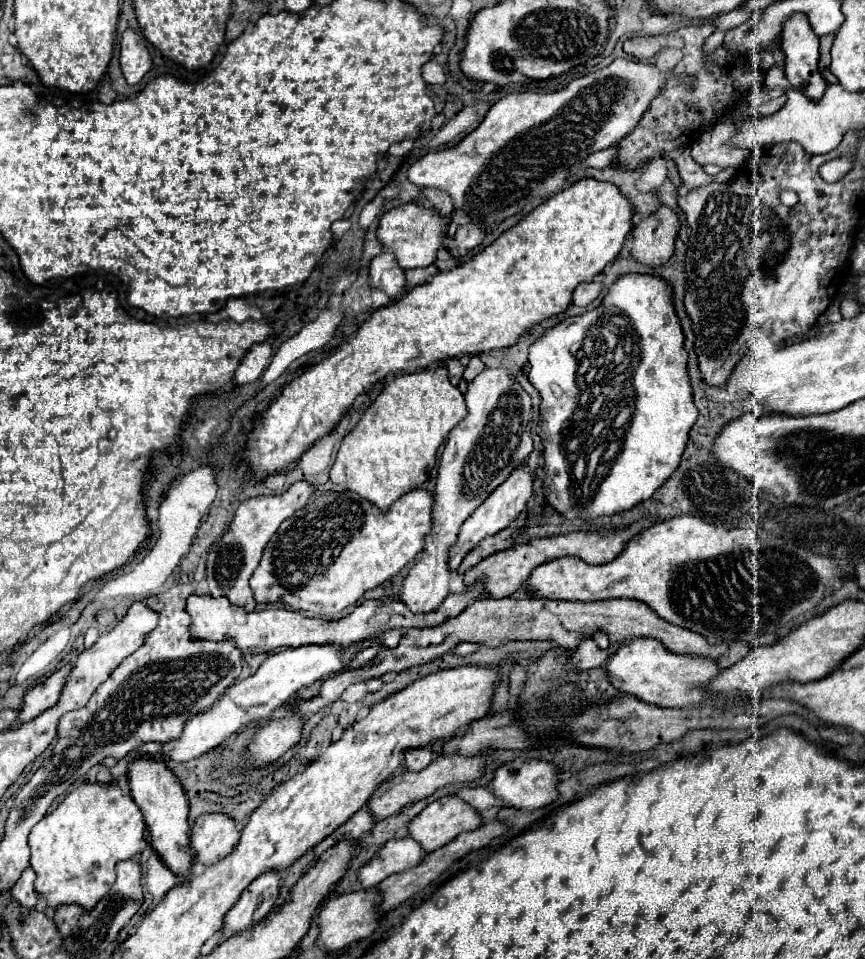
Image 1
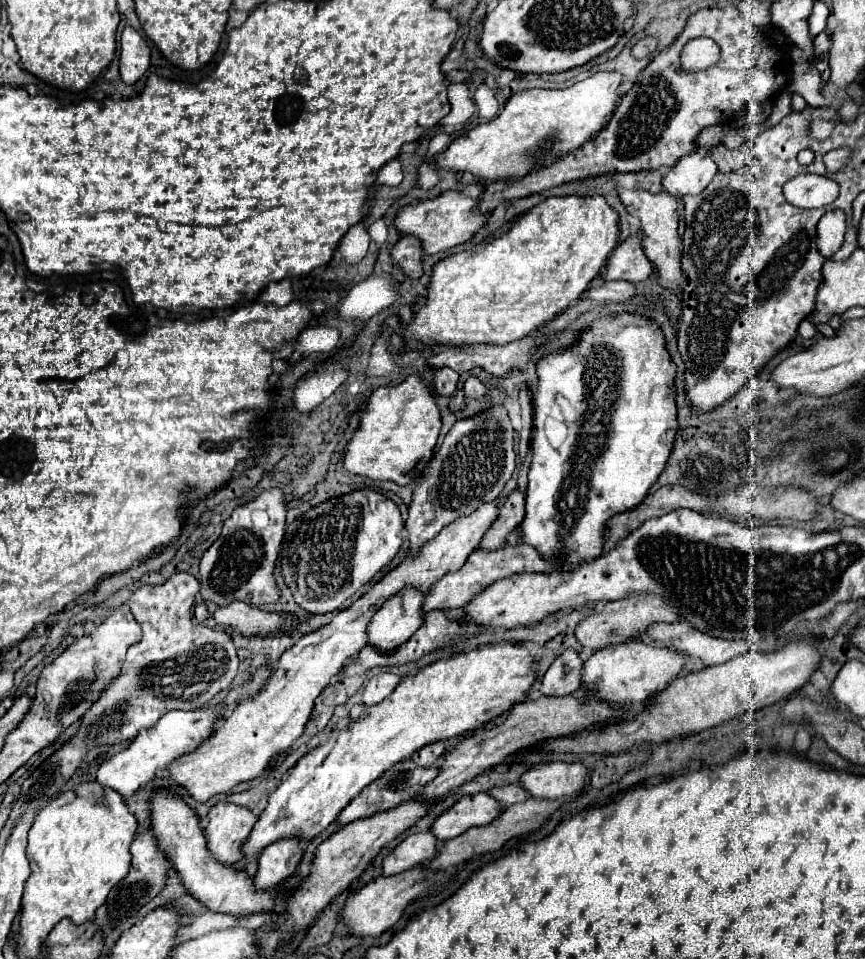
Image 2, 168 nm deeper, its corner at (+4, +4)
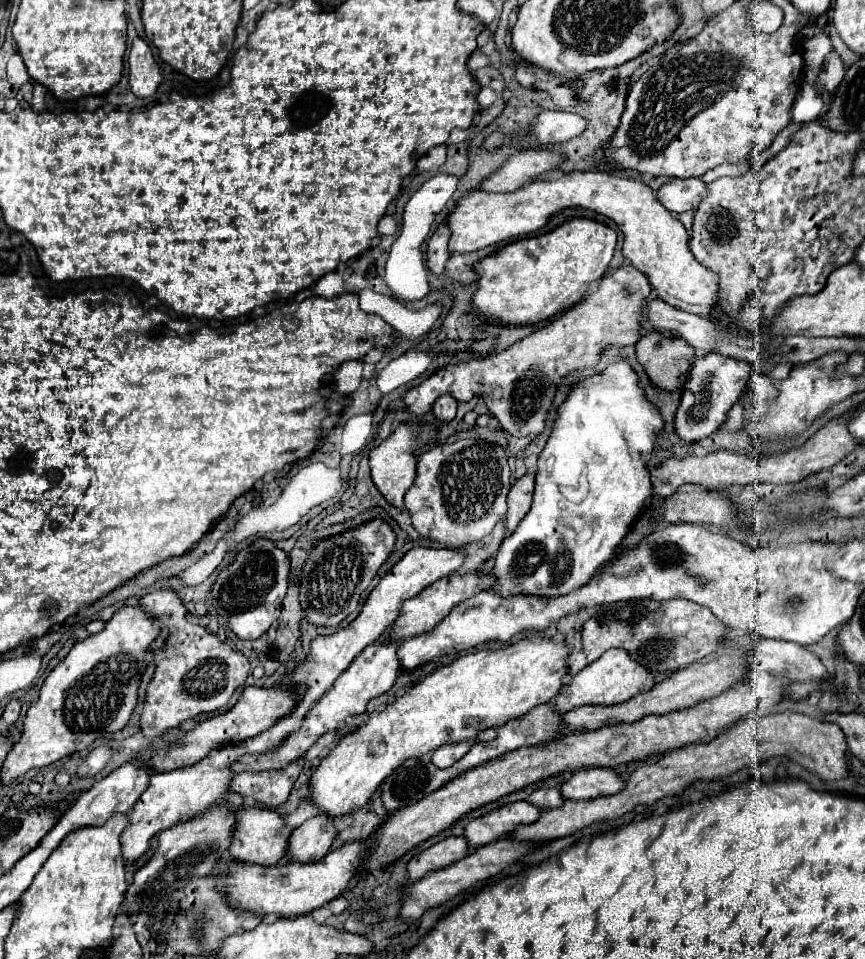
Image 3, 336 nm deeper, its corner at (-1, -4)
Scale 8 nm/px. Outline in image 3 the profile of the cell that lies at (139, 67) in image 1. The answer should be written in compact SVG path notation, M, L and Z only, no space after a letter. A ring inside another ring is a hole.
M137 37L129 51L129 83L135 97L151 97L161 85L161 71L149 45Z

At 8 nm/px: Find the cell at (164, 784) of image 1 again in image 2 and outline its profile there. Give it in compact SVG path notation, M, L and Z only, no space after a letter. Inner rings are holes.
M164 787L154 789L154 793L150 797L150 831L152 831L160 851L164 851L164 855L168 855L166 859L170 861L172 869L180 877L182 885L188 889L188 893L194 899L198 899L210 911L230 913L230 915L272 911L278 887L274 887L274 891L256 891L252 887L250 875L246 875L244 871L226 867L226 865L218 863L216 859L212 859L212 855L208 855L208 849L204 847L204 835L202 835L202 827L200 827L196 813L174 791L168 791Z

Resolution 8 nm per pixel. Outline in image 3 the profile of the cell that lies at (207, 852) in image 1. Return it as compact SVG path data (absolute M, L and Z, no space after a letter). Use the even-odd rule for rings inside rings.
M243 807L237 813L237 829L235 839L229 847L229 853L235 861L241 863L257 863L257 865L275 865L287 855L291 831L285 827L283 817L279 817L275 811L259 809L259 807Z

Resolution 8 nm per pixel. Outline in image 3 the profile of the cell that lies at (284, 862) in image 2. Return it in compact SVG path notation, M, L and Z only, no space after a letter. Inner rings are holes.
M319 813L293 831L287 853L291 861L317 861L329 853L335 837L337 829L333 819Z

